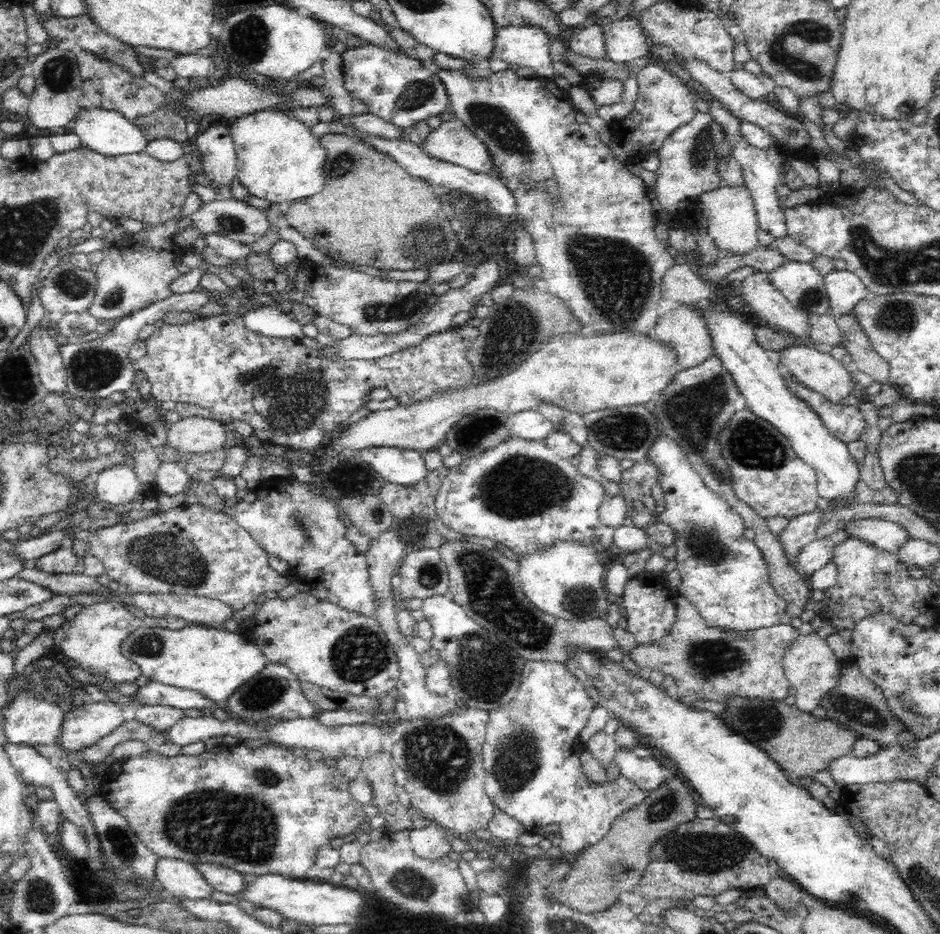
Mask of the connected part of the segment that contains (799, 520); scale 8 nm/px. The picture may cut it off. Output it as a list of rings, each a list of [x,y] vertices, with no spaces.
[[[817,507],[814,512],[792,518],[777,536],[792,567],[797,567],[799,564],[799,555],[807,544],[818,539],[816,532],[822,520],[821,514],[822,510]]]

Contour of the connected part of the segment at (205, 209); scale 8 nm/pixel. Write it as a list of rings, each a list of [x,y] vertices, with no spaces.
[[[218,197],[214,202],[203,204],[194,212],[191,218],[193,226],[196,226],[202,234],[221,234],[242,244],[256,242],[266,234],[271,226],[264,210],[253,207],[244,201],[234,200],[233,198],[226,200]]]

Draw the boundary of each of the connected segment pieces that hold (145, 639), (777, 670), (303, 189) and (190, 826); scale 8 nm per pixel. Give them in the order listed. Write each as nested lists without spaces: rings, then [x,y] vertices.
[[[186,624],[179,629],[141,626],[130,633],[122,642],[123,654],[135,661],[145,677],[152,681],[166,683],[180,688],[198,690],[212,700],[224,702],[247,680],[259,674],[269,664],[256,641],[236,631],[214,628],[201,624]]]
[[[676,595],[676,622],[672,624],[670,634],[654,644],[638,645],[629,652],[631,660],[638,667],[650,667],[660,671],[664,676],[675,679],[678,697],[695,697],[696,700],[712,700],[712,702],[728,702],[732,698],[750,700],[784,700],[790,694],[791,684],[786,679],[783,661],[785,654],[793,642],[798,640],[799,630],[788,624],[778,623],[774,626],[751,631],[725,631],[720,627],[710,627],[704,617],[684,596]]]
[[[266,110],[256,112],[229,122],[231,135],[237,154],[237,171],[235,176],[254,195],[270,203],[279,203],[285,207],[287,201],[302,200],[322,192],[326,184],[326,147],[320,138],[312,134],[308,126],[304,126],[296,116],[286,114],[282,110]]]
[[[226,742],[215,753],[170,757],[148,749],[138,756],[115,761],[104,771],[99,785],[104,802],[122,817],[150,851],[160,859],[215,864],[248,874],[276,873],[303,879],[316,851],[332,838],[344,837],[366,818],[364,805],[349,791],[349,780],[324,761],[296,756],[292,748],[266,743],[257,748]]]

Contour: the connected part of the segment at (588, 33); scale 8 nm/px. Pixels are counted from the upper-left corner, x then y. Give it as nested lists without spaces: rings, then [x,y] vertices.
[[[598,22],[574,32],[569,41],[570,50],[593,60],[607,59],[605,36]]]

